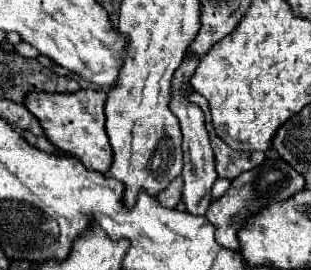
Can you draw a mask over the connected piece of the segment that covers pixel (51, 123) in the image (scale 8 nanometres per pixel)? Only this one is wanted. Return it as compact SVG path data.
M80 89L76 93L30 93L24 99L26 109L40 121L46 139L62 153L78 157L84 167L106 173L112 165L112 147L104 131L104 103L106 93L94 89Z

